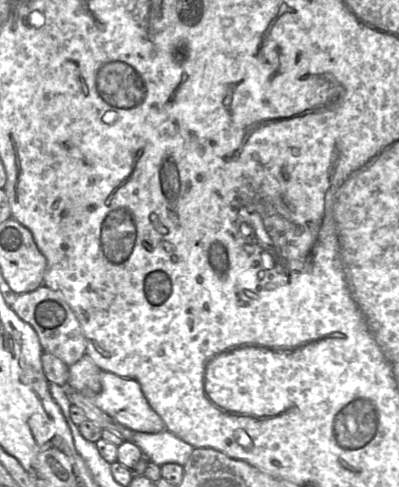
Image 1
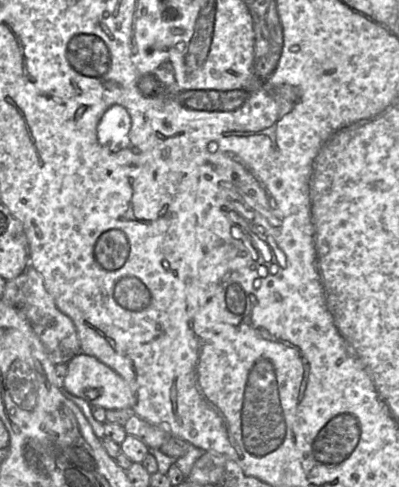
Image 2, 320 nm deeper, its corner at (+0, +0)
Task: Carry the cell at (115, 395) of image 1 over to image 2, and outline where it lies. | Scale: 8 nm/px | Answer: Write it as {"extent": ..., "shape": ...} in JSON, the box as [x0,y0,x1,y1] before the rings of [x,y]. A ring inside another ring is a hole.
{"extent":[64,353,131,409],"shape":[[[79,353],[67,362],[67,374],[64,379],[64,388],[71,394],[88,402],[90,406],[100,406],[104,409],[131,408],[131,392],[126,381],[111,367],[107,366],[96,357]]]}

